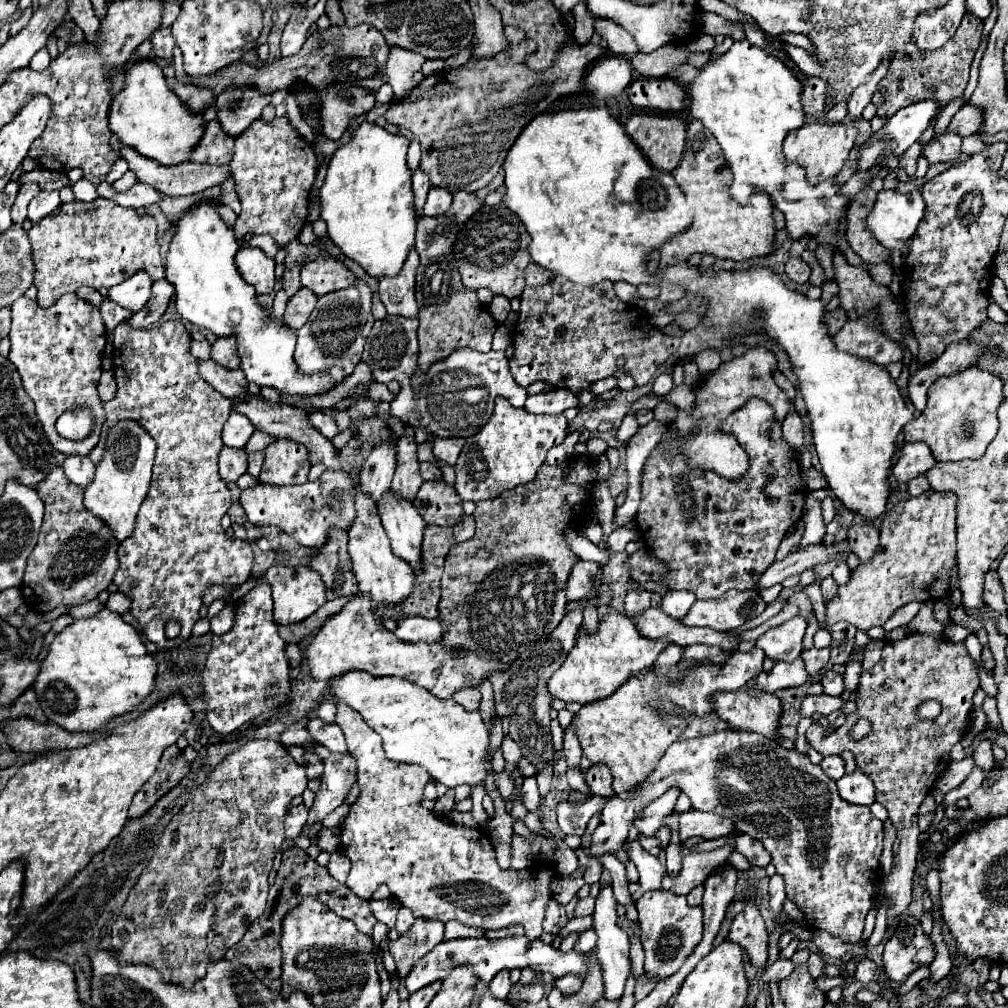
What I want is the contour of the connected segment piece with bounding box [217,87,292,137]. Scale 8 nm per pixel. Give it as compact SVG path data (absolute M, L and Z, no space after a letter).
M249 87L245 89L227 89L217 97L217 117L221 121L223 131L231 137L239 137L253 121L261 117L265 105L275 107L282 103L292 91L279 90L272 94L257 93Z

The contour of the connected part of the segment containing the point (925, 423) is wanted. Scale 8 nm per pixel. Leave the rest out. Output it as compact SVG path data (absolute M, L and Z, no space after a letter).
M971 367L971 371L939 377L929 387L927 409L917 419L907 423L907 427L903 429L903 437L907 443L927 443L937 461L979 459L985 455L987 445L997 435L997 407L1003 399L1003 383L989 371Z

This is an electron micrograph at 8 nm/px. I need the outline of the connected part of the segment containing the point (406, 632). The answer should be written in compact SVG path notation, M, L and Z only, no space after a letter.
M399 615L395 619L397 629L395 635L403 641L427 641L437 643L441 641L441 623L439 619L425 619L421 615Z

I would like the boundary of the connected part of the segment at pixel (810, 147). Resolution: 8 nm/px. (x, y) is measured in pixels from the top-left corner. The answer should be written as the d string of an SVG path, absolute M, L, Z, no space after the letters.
M813 119L805 123L799 131L791 131L791 135L787 135L783 151L785 151L787 161L799 163L807 171L809 183L821 183L821 181L835 177L841 171L843 163L849 157L849 151L855 145L855 137L857 137L857 127L853 125L819 123L817 119Z

